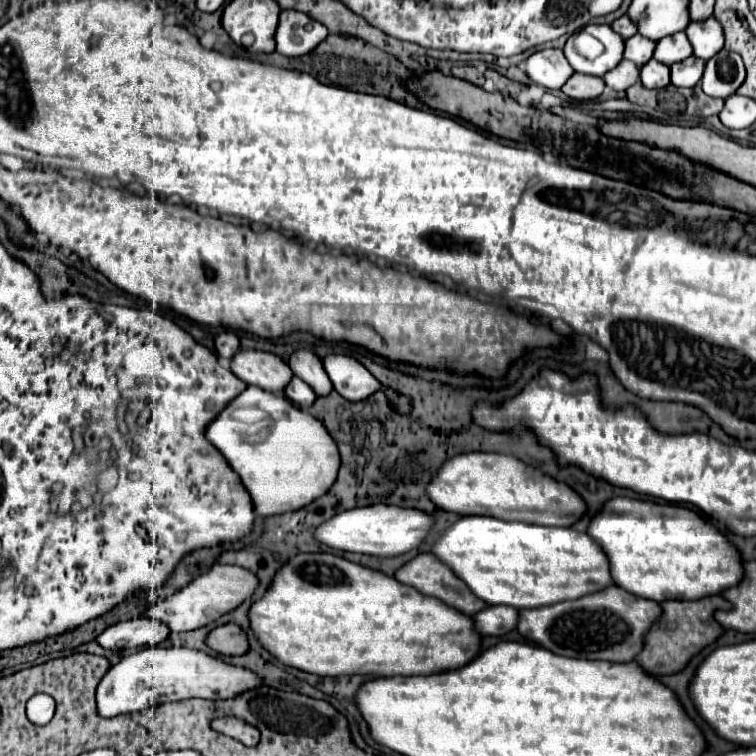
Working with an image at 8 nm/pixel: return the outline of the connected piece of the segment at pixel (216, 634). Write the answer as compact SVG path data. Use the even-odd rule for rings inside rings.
M224 624L208 634L208 646L224 656L242 656L248 652L248 636L238 624Z

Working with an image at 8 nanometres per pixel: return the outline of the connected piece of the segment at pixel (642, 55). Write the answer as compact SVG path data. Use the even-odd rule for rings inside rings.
M634 34L632 38L626 40L626 50L624 50L624 58L632 60L638 68L642 68L654 54L654 40L644 38L642 34Z

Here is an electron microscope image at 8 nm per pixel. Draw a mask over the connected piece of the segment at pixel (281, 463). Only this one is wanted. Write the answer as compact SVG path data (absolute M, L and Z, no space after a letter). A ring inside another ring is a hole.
M248 386L218 414L218 418L206 428L206 438L226 456L232 470L238 472L260 516L300 510L320 498L326 490L330 490L330 484L334 484L334 478L338 478L338 446L330 438L322 422L290 404L290 400L286 400L284 396L276 396L256 386ZM244 406L264 410L266 418L256 424L242 424L234 420L232 410ZM262 428L270 428L268 436L262 442L244 440L244 436L258 434Z

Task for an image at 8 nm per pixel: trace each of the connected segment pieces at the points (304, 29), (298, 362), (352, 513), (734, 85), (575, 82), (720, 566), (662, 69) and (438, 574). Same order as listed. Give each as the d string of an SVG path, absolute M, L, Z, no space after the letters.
M282 10L276 30L276 50L284 56L302 56L328 36L326 26L298 10Z
M310 350L294 352L290 356L288 364L298 378L306 380L306 384L316 392L316 396L332 392L332 382L322 366L322 360L316 354L312 354Z
M372 504L366 508L354 508L334 516L332 520L316 528L314 536L316 540L320 540L330 548L384 558L384 556L400 556L418 548L426 540L432 526L434 526L434 516L430 512L418 508L390 506L390 504Z
M720 50L714 58L706 62L706 70L700 84L708 96L728 98L742 86L744 78L746 70L740 54Z
M572 74L570 80L562 86L562 92L570 96L572 100L594 100L604 90L604 80L598 76L586 76L586 74Z
M612 498L594 518L588 534L606 550L616 586L648 600L698 600L738 586L738 582L742 582L742 558L736 546L710 520L684 506Z
M650 60L640 72L646 88L666 88L670 84L670 68L658 60Z
M422 552L406 566L402 566L396 572L396 580L410 584L422 594L436 596L468 616L474 616L490 606L474 598L474 594L466 590L466 584L460 578L454 578L454 572L448 566L442 566L442 562L438 562L438 558L434 558L434 554L430 552Z

